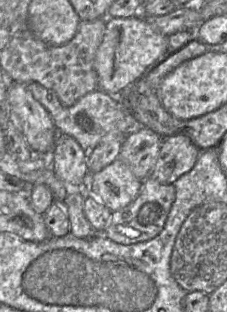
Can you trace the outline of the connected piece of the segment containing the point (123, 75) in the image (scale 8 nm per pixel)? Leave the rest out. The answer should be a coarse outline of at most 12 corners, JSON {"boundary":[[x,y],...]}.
{"boundary":[[142,16],[107,18],[98,90],[123,93],[164,61],[168,36]]}

